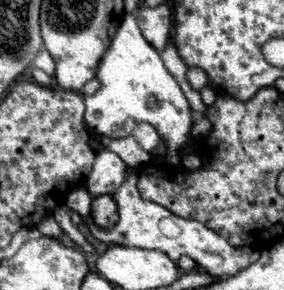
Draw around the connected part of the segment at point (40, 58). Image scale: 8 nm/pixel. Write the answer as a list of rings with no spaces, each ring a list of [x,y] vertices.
[[[43,48],[43,50],[39,50],[37,52],[37,56],[35,56],[35,60],[33,60],[33,64],[37,66],[37,68],[41,68],[41,70],[45,70],[49,76],[53,76],[55,74],[55,62],[51,60],[51,56],[49,56],[49,52]]]

